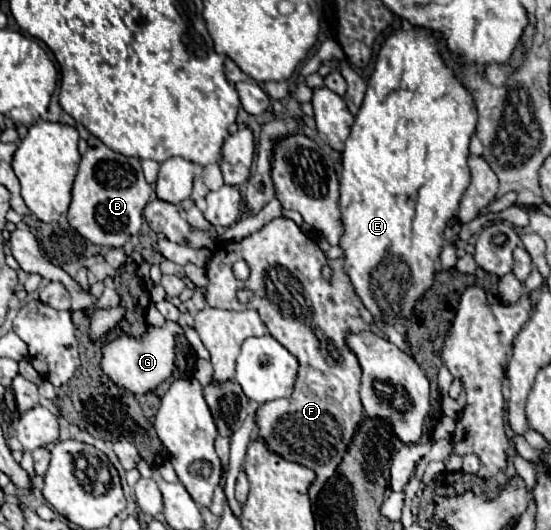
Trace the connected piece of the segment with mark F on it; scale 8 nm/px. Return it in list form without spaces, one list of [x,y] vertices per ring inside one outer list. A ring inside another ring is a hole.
[[[277,217],[239,243],[223,243],[221,249],[225,251],[225,257],[211,259],[207,267],[209,307],[229,311],[255,309],[269,333],[299,361],[295,391],[289,405],[261,405],[255,413],[255,437],[265,441],[273,453],[287,461],[295,461],[315,471],[315,481],[309,485],[309,498],[315,505],[323,483],[335,473],[357,427],[367,419],[359,399],[361,367],[345,345],[345,333],[361,333],[365,321],[351,295],[343,265],[333,265],[315,239],[307,237],[291,219]],[[239,259],[247,261],[251,269],[247,281],[239,281],[231,271],[231,265]],[[325,265],[333,271],[331,281],[321,273]],[[241,287],[249,287],[255,293],[255,301],[241,305],[235,299],[235,291]]]

